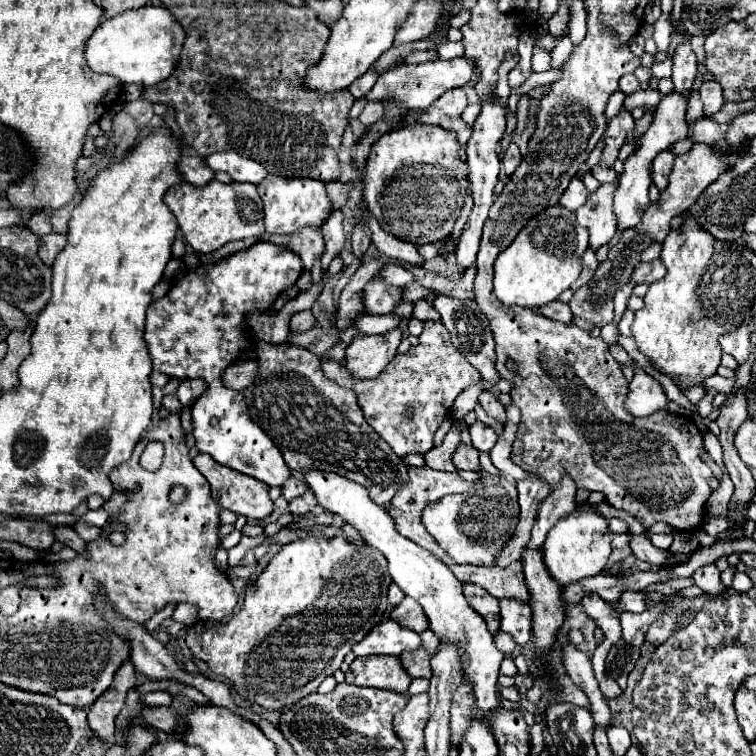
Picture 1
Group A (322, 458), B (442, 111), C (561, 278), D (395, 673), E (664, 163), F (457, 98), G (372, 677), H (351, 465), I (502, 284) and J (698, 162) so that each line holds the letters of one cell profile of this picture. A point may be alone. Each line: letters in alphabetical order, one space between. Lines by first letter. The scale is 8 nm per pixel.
A H
B F
C I
D G
E
J

